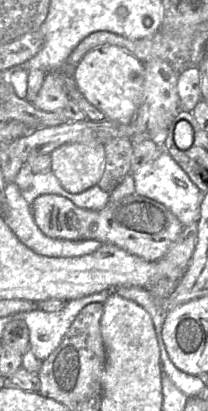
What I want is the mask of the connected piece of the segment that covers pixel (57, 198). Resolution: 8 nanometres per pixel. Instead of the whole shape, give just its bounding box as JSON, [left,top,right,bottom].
[31,192,184,262]

